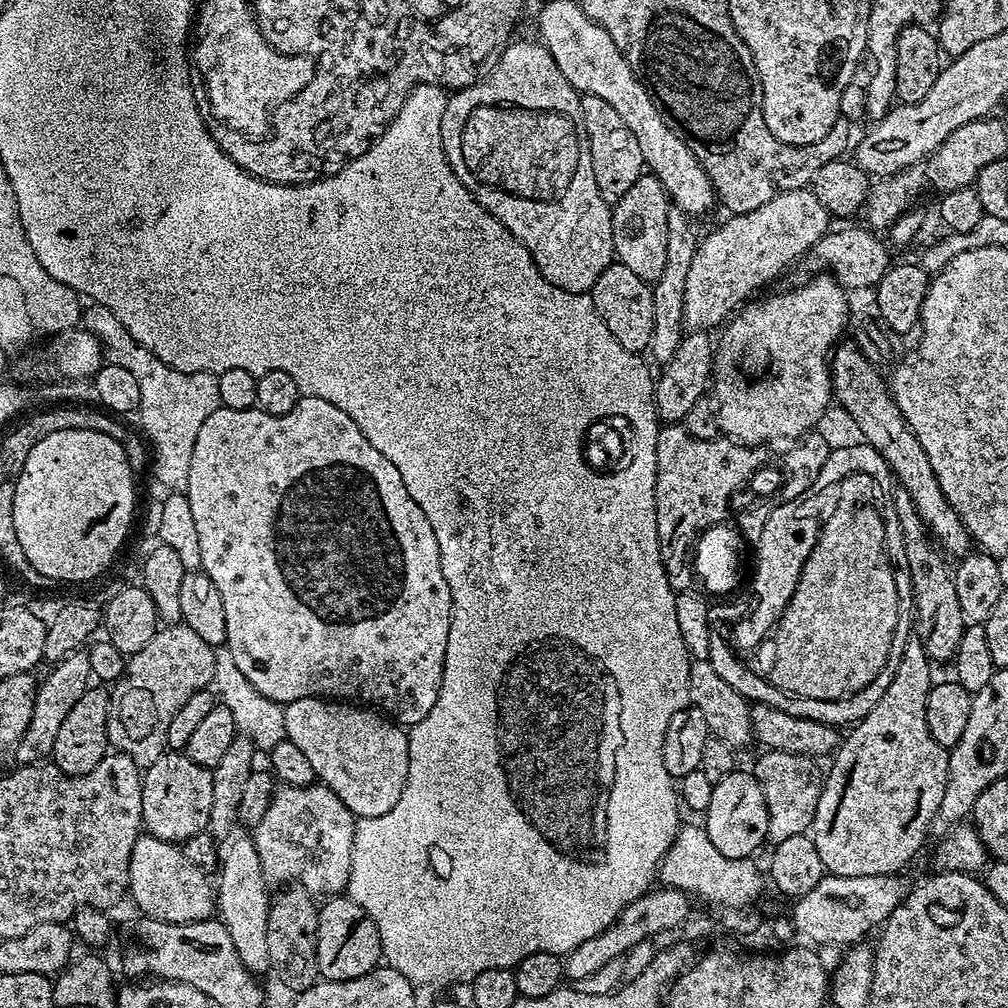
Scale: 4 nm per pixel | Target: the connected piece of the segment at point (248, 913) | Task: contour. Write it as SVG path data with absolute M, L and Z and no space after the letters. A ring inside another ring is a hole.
M243 826L231 828L219 841L219 851L222 853L218 865L220 884L218 880L214 888L218 918L230 933L234 950L238 950L238 958L242 958L242 966L253 974L267 973L270 969L270 950L266 939L266 922L270 918L272 901L270 885L262 874L262 862L252 841L252 832Z

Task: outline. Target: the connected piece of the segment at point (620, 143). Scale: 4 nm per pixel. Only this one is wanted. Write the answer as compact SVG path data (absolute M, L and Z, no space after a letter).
M584 94L580 97L580 109L594 166L594 182L598 182L598 194L602 194L610 206L615 205L645 171L642 150L634 134L630 134L630 126L622 122L622 117L615 112L614 106L610 106L610 102L602 102L602 98Z

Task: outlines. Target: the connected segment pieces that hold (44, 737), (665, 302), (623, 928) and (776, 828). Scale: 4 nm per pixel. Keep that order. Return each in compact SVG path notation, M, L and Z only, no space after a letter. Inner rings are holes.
M79 650L65 656L53 668L56 669L45 680L43 678L39 685L29 728L25 730L24 736L14 748L14 754L20 759L17 761L21 765L37 763L41 758L47 757L51 753L54 738L58 736L58 726L62 726L62 722L66 720L66 714L70 714L74 702L78 702L78 698L82 698L82 694L90 686L92 671L87 655L83 651Z
M675 206L669 207L666 214L666 266L662 266L662 274L651 285L654 298L654 328L650 353L652 352L653 358L660 366L672 357L674 350L678 350L678 342L684 328L682 302L686 296L686 277L698 243L698 235L696 236L691 223L693 224L693 221L688 213Z
M664 886L660 890L661 892L656 892L657 890L645 892L639 900L627 905L620 917L606 930L602 930L602 934L580 943L572 952L567 953L564 960L565 977L572 982L586 978L614 957L626 953L632 944L652 937L659 931L679 928L690 915L690 909L688 909L690 896L680 889Z
M771 750L761 753L750 771L762 786L768 811L767 843L775 846L786 842L786 838L805 835L811 829L814 810L818 810L818 798L824 789L825 773L811 756L795 756Z

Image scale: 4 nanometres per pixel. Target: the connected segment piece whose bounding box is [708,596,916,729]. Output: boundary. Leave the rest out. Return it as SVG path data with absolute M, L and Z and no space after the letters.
M912 596L908 600L898 598L898 622L904 624L904 628L900 628L900 632L894 632L896 644L890 642L890 653L892 660L886 658L886 666L882 666L882 670L878 670L878 675L874 677L874 682L870 682L870 686L866 686L860 692L850 694L844 700L827 700L826 698L802 698L795 696L789 692L778 690L778 686L770 686L770 682L766 682L766 678L762 678L758 673L753 672L747 663L744 664L739 660L737 653L730 647L729 641L720 637L720 632L713 630L710 634L710 654L708 661L710 666L714 666L714 671L723 678L733 690L738 690L738 694L742 694L742 698L752 704L765 704L766 706L774 706L774 710L783 710L786 714L794 714L794 718L810 718L810 722L822 722L829 724L832 728L843 729L845 726L857 724L862 718L866 718L866 714L870 714L870 710L874 710L878 698L882 698L882 694L886 694L886 690L890 687L890 682L894 682L892 668L898 668L896 660L902 662L902 650L906 650L908 640L914 634L914 613L915 598Z

